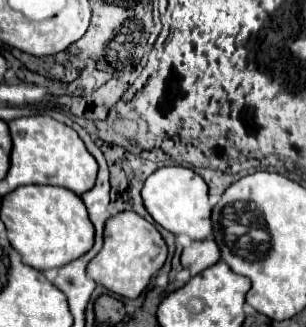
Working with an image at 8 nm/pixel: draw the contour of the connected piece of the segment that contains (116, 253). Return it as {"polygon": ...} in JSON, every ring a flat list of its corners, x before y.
{"polygon":[[123,211,113,215,105,225,103,249,89,263,87,271,91,279,107,287,109,291,121,297,137,299,149,285,151,277,155,277,157,271,163,267,165,259,167,259,167,245,157,227,133,211]]}

